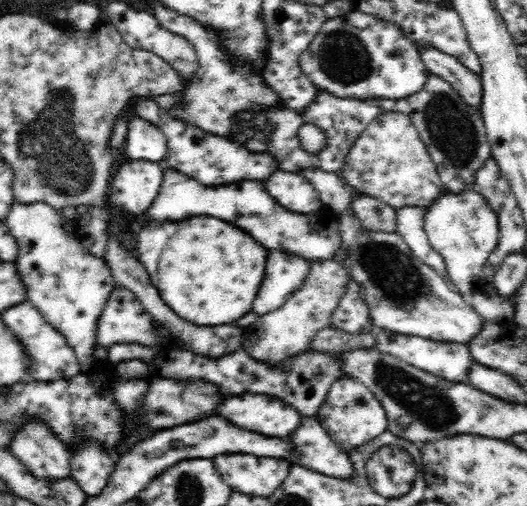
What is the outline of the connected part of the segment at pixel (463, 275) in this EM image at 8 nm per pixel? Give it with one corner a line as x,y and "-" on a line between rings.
475,186
463,191
463,193
452,193
444,190
439,197
431,202
431,205
426,207
424,228
431,246
446,260
449,276
453,280
452,286
464,296
478,292
485,281
481,276
483,275
484,265
487,263
489,255
497,248
499,231
501,231
499,214
491,206
491,202
477,191

